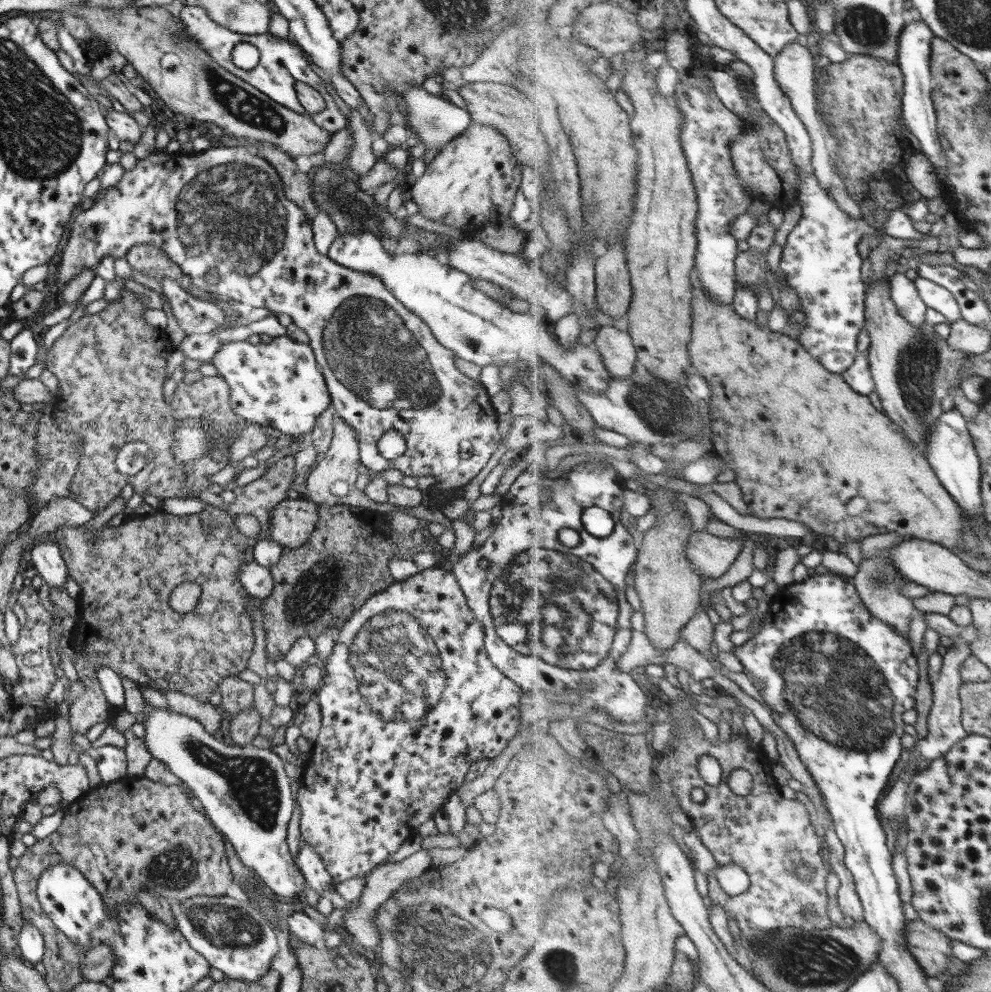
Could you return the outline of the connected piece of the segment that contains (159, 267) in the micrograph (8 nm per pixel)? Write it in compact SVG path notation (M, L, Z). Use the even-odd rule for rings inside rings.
M136 244L131 246L124 259L130 268L141 272L142 276L161 283L162 278L170 278L171 281L180 283L182 272L180 268L167 258L167 255L159 250L157 246L150 244Z

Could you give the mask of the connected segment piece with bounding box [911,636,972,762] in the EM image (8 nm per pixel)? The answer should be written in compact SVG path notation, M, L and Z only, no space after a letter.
M958 636L953 638L955 648L948 649L943 656L943 665L939 672L938 678L931 683L933 688L933 704L929 715L927 716L928 733L921 739L915 742L911 749L917 752L920 756L917 758L925 758L928 761L935 761L942 756L945 756L958 742L967 738L968 732L965 730L962 723L962 700L960 690L962 687L962 676L960 668L972 655L972 649L967 646L967 642Z

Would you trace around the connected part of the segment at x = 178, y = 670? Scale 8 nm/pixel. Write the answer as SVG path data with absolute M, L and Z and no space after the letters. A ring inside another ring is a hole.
M293 454L286 455L279 459L279 461L273 463L270 467L267 467L263 474L257 479L245 484L244 486L238 486L232 492L232 496L235 498L233 502L225 504L225 509L221 510L220 507L206 504L204 508L195 514L189 515L173 515L170 513L155 511L150 514L144 514L140 516L126 517L125 520L118 526L109 527L107 524L101 527L101 530L89 530L80 526L63 525L53 532L53 542L60 550L61 558L65 561L65 566L70 576L79 586L80 594L78 595L76 602L78 605L78 615L75 618L74 631L71 634L71 646L73 650L73 666L76 670L79 681L85 685L85 692L81 697L73 701L68 708L68 722L70 731L72 733L84 734L89 732L93 724L97 722L107 721L110 717L115 716L117 712L123 709L132 708L129 702L126 702L124 707L111 706L106 698L103 696L100 689L98 680L95 678L95 671L99 666L111 667L118 674L119 678L128 678L135 681L137 685L141 687L149 687L155 689L161 694L165 694L167 691L182 691L189 696L195 697L199 702L208 702L208 696L211 691L217 691L217 686L222 678L237 675L242 670L245 670L247 665L247 658L251 656L251 648L253 648L253 632L251 631L251 619L249 619L248 613L246 613L244 604L247 600L248 594L245 589L239 584L236 579L238 577L239 566L241 564L247 564L247 561L251 561L251 551L253 545L258 540L269 540L268 526L270 521L270 510L283 499L286 498L285 494L287 486L293 482ZM238 514L249 514L249 516L255 516L259 524L259 532L255 538L245 537L239 533L233 525L233 518ZM182 582L194 582L200 586L200 597L197 599L194 610L185 613L175 612L168 603L169 593L176 587L176 585ZM195 688L199 688L199 696L195 696Z

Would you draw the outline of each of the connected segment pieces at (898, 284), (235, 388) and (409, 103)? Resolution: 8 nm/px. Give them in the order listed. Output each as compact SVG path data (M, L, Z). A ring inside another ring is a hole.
M898 272L889 280L891 300L898 307L899 314L911 322L911 326L923 329L927 304L921 299L916 286L906 273Z
M286 335L273 337L269 344L228 342L219 346L210 364L227 383L231 410L247 424L270 427L291 438L307 437L315 419L330 406L328 388L315 368L312 349Z
M409 86L407 90L403 90L401 99L404 102L404 108L406 108L404 120L410 126L410 130L417 134L419 143L425 149L435 148L435 150L441 150L452 138L459 136L471 123L467 111L443 100L440 95L427 94L421 86Z

